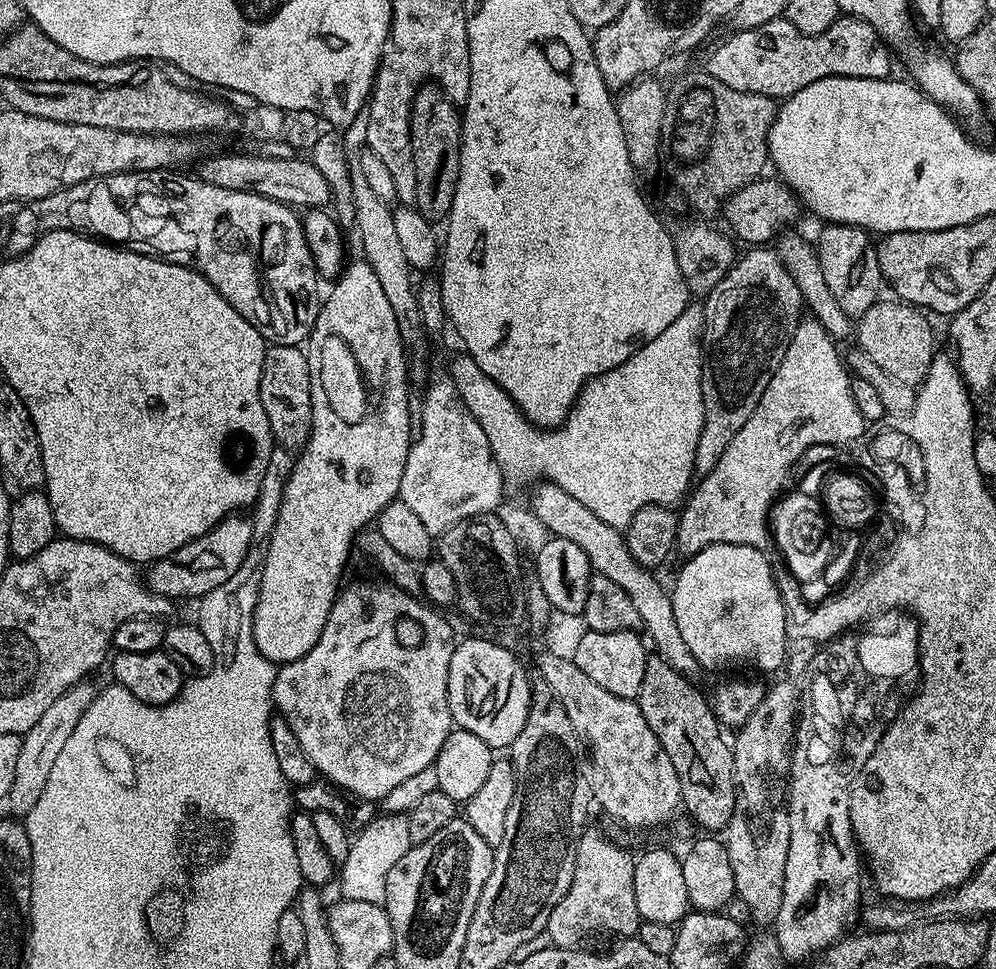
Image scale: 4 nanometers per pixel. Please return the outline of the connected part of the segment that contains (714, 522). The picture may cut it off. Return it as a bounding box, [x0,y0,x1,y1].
[676,319,866,554]

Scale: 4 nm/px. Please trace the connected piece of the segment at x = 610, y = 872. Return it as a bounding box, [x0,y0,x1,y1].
[546,831,642,948]

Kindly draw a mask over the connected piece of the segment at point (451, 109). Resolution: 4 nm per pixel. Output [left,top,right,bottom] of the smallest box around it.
[410,86,461,222]

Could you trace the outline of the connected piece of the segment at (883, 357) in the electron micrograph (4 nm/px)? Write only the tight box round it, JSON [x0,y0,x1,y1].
[854,302,934,386]

